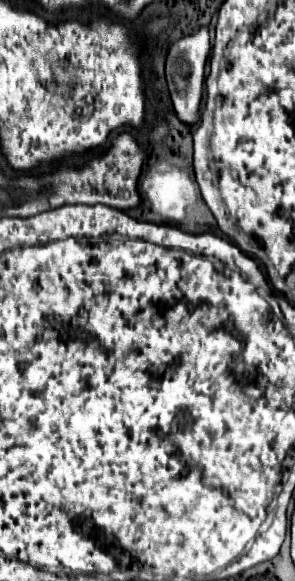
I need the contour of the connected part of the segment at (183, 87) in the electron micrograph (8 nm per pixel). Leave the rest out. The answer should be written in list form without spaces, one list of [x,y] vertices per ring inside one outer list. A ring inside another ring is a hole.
[[[208,26],[196,28],[196,32],[182,36],[176,40],[166,56],[166,82],[172,98],[172,106],[178,114],[178,118],[184,124],[194,124],[198,120],[198,106],[202,98],[202,88],[204,88],[204,66],[206,58],[210,52],[210,42],[208,42]]]

